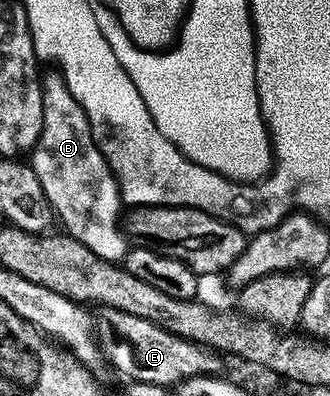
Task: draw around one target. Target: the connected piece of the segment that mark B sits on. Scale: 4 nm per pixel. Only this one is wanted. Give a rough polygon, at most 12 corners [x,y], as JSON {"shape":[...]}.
{"shape":[[60,72],[32,168],[64,233],[120,263],[121,192]]}

